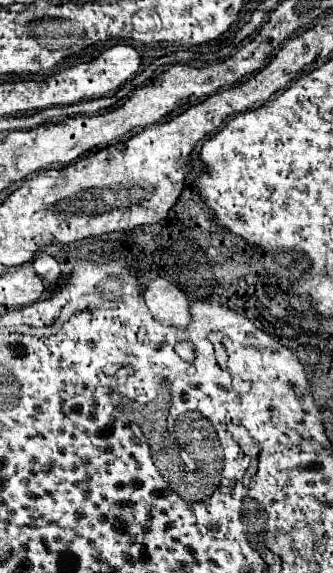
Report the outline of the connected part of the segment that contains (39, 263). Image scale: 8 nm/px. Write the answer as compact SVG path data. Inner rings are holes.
M39 252L39 254L35 256L33 268L35 268L35 272L37 272L43 280L47 280L49 284L57 284L59 278L61 278L61 268L59 268L57 260L55 260L53 256L45 254L45 252Z

